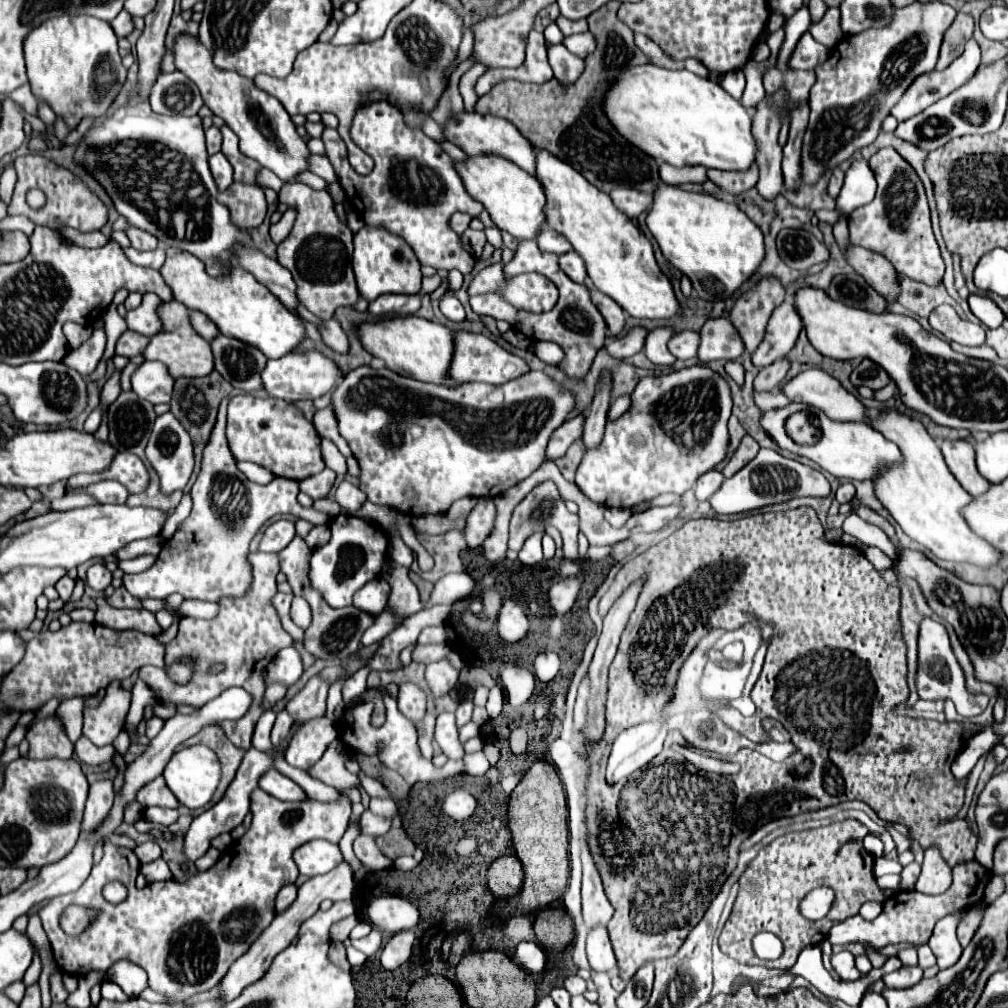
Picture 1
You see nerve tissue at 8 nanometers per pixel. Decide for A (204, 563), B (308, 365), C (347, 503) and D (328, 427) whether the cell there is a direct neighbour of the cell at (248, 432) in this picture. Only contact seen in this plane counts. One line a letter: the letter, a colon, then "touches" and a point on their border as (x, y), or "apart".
A: touches (225, 432)
B: touches (280, 399)
C: apart
D: touches (316, 429)

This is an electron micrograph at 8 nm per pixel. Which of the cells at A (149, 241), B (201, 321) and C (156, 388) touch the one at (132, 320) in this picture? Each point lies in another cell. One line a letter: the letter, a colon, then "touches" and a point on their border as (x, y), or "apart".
A: apart
B: apart
C: apart

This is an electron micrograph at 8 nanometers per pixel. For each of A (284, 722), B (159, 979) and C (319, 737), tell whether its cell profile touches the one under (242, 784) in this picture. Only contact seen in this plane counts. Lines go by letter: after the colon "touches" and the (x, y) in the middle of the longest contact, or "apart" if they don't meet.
A: touches (284, 737)
B: touches (250, 799)
C: touches (292, 737)

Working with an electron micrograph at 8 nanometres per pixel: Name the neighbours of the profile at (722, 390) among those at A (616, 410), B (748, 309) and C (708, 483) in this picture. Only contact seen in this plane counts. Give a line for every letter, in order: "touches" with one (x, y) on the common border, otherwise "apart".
A: touches (623, 412)
B: touches (738, 334)
C: touches (702, 474)

